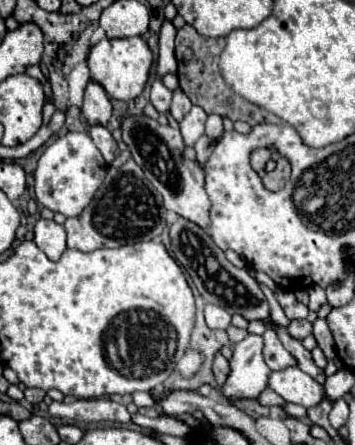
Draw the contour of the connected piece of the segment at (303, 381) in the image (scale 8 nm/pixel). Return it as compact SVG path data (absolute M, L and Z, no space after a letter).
M290 366L286 370L270 372L268 386L276 394L280 394L286 402L302 404L306 408L316 406L324 396L322 386L312 376L302 372L298 366Z

